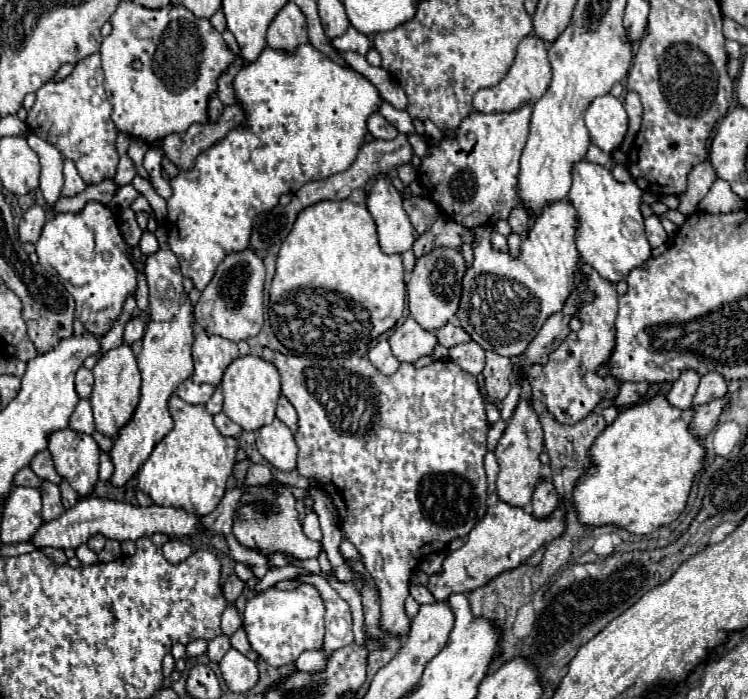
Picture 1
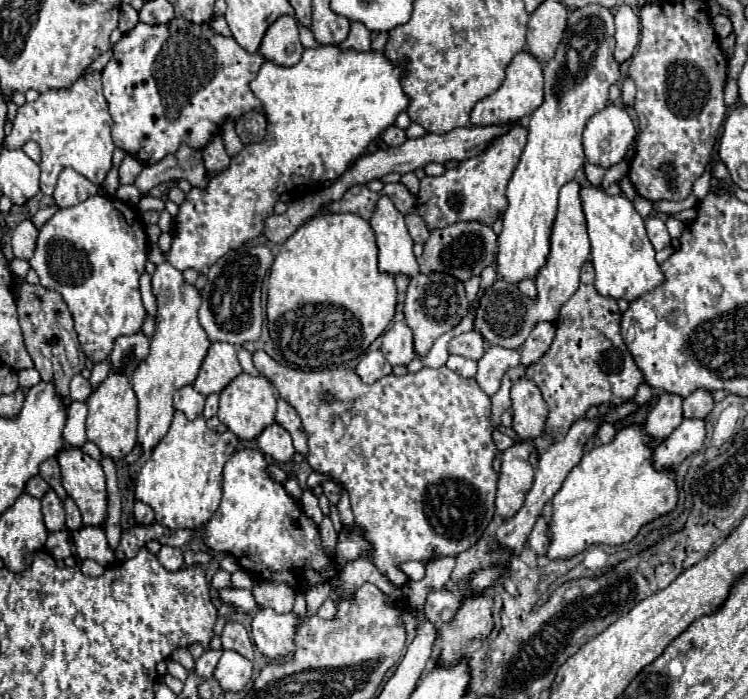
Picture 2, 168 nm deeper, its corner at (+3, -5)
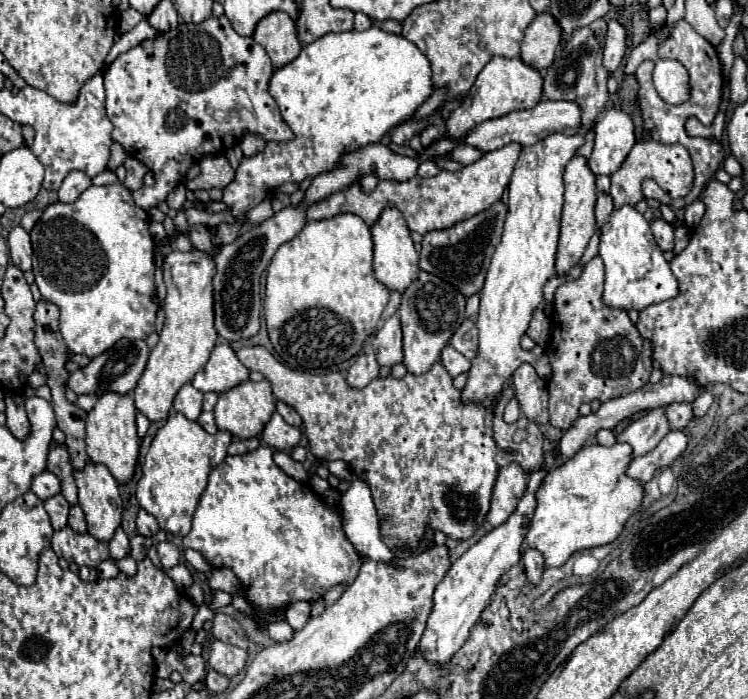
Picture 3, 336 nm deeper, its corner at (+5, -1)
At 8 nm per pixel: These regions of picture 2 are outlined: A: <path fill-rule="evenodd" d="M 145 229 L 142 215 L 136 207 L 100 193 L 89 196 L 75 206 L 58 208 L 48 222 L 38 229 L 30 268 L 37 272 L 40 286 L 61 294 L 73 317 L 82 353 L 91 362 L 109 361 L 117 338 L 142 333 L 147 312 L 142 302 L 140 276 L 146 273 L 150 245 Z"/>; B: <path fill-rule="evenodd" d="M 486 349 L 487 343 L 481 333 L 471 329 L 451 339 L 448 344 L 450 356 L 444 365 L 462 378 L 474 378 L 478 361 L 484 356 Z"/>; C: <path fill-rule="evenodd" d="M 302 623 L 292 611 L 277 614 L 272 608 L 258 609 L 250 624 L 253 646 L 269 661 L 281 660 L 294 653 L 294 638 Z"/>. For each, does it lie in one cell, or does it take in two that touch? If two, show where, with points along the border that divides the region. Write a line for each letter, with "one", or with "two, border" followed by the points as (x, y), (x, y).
A: one
B: two, border (450, 355), (454, 353), (477, 361)
C: one

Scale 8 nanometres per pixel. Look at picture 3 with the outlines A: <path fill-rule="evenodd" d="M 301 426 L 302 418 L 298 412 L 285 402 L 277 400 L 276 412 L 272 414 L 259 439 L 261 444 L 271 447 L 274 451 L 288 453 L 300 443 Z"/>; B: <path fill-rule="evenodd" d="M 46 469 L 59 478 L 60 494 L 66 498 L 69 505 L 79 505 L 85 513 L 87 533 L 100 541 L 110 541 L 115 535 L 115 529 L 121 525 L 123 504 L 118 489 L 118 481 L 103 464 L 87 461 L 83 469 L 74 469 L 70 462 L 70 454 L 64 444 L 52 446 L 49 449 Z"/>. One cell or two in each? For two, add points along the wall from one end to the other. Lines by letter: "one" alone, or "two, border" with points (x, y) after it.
A: two, border (276, 412), (289, 424), (299, 428)
B: two, border (73, 468), (72, 478), (76, 485), (78, 504)

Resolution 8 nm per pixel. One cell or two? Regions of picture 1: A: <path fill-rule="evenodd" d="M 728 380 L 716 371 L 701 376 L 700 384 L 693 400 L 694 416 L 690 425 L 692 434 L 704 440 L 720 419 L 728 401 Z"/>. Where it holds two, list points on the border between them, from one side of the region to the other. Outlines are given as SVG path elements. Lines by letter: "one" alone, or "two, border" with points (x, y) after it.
A: two, border (726, 396), (709, 401), (693, 406)

